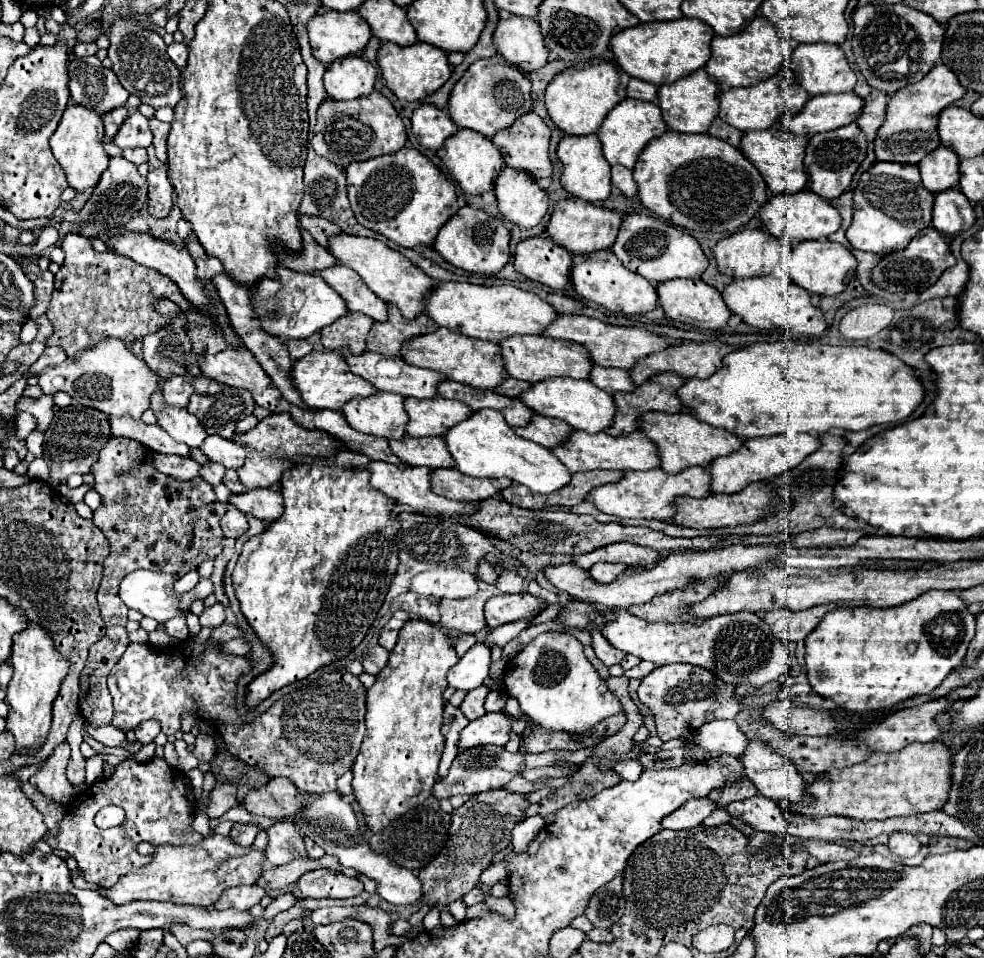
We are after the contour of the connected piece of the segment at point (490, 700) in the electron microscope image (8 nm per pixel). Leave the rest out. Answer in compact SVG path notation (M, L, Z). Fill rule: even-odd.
M492 690L486 698L486 710L488 712L498 712L506 706L506 700L508 700L508 694L506 692L498 692L498 690Z

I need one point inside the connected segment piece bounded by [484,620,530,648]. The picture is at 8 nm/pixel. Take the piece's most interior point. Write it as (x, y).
(500, 635)

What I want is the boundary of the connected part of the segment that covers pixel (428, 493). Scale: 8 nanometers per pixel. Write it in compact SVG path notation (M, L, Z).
M368 462L366 466L360 466L364 470L368 470L370 476L370 484L384 492L388 498L396 500L398 504L406 504L412 508L412 512L420 512L420 514L440 514L440 516L454 516L454 514L468 514L474 510L472 502L454 502L448 498L440 498L432 492L430 488L430 468L424 466L394 466L388 462Z

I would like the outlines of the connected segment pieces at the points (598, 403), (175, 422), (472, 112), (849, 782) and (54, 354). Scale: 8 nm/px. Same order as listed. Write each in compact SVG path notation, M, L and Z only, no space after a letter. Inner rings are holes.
M546 378L544 382L532 384L528 390L520 394L520 400L534 412L542 416L552 416L568 422L572 428L584 430L584 432L600 432L608 428L608 422L612 422L614 414L614 402L612 396L598 386L594 386L590 380L574 380L574 378Z
M158 389L151 395L150 401L150 408L158 418L158 424L172 438L176 438L176 442L184 442L190 448L198 448L204 442L206 432L200 426L196 416L192 416L186 410L180 410L180 408L167 408L164 404L162 391Z
M500 58L474 62L456 82L448 98L448 114L452 122L458 128L470 128L480 134L496 134L522 114L530 112L530 108L530 78Z
M940 740L912 744L892 754L872 754L868 760L844 770L822 774L808 794L816 794L816 806L788 806L780 802L786 814L806 816L848 816L856 820L886 820L892 816L912 816L918 812L942 810L952 788L952 750Z
M53 346L48 347L43 352L42 356L30 366L26 375L29 377L40 373L45 367L57 365L64 362L67 358L65 351L61 347Z

